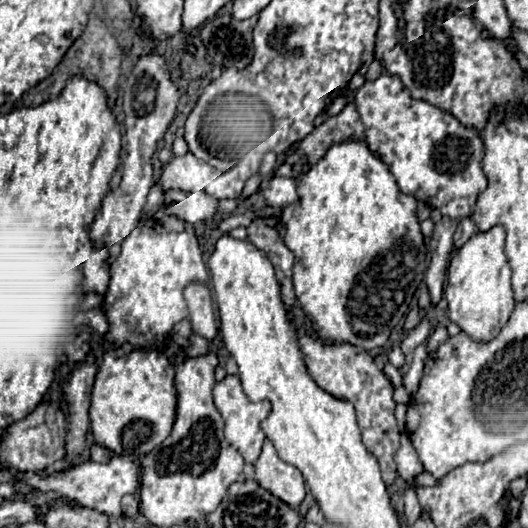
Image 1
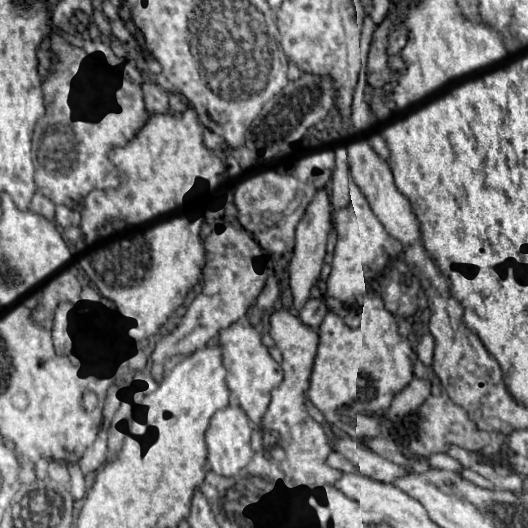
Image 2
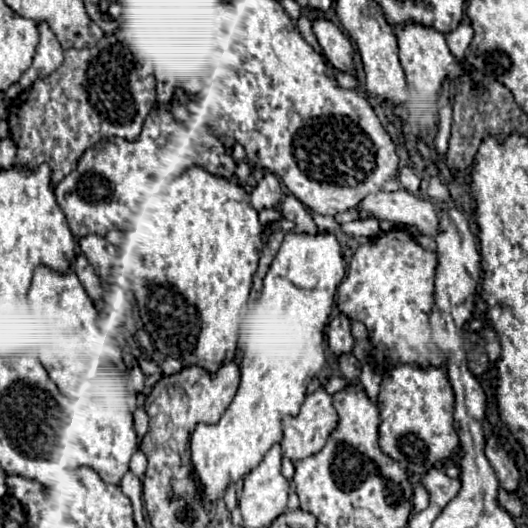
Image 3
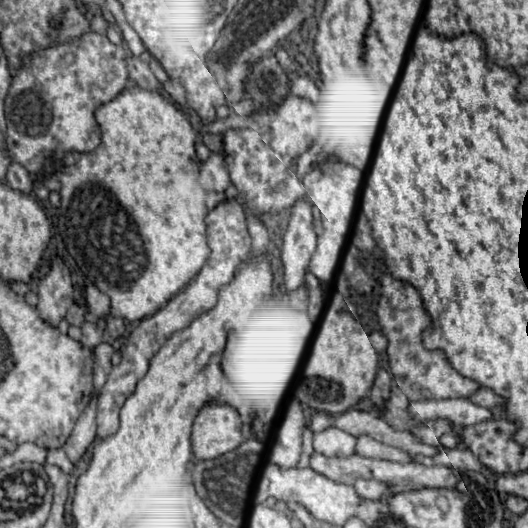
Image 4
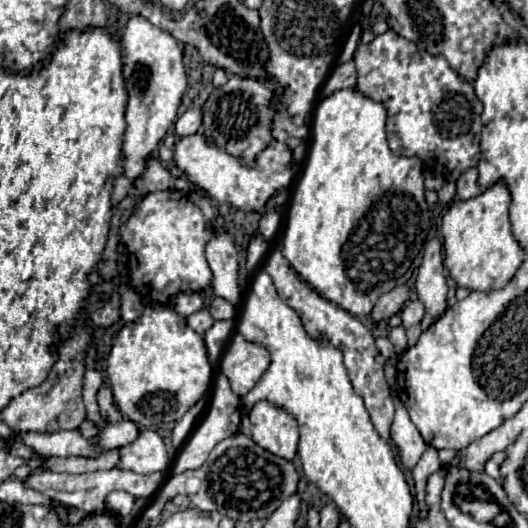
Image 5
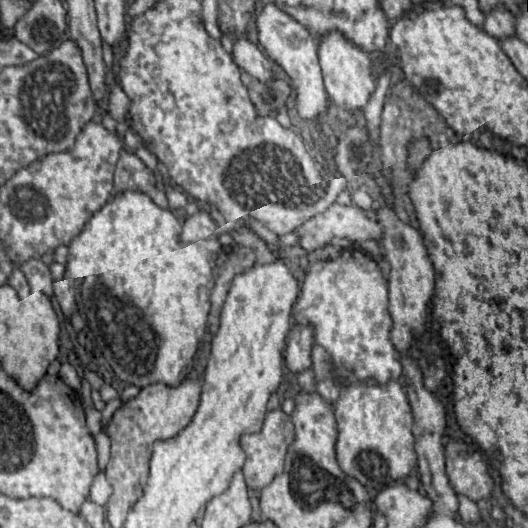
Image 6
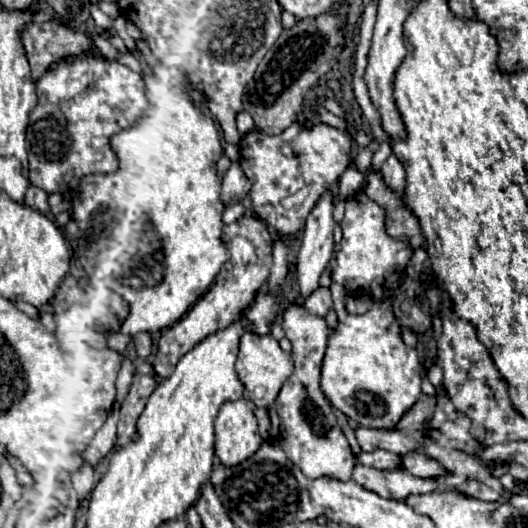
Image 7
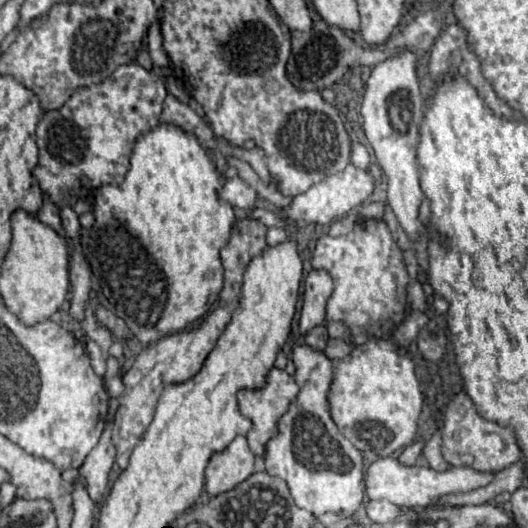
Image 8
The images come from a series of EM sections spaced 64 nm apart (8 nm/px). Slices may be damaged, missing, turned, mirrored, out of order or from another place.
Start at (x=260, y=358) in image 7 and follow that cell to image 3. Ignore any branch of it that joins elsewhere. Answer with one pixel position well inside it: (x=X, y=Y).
(x=306, y=436)

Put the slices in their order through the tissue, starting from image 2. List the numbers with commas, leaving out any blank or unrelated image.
2, 7, 4, 5, 8, 1, 6, 3

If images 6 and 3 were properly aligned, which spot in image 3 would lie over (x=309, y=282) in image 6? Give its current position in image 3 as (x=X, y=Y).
(x=352, y=261)

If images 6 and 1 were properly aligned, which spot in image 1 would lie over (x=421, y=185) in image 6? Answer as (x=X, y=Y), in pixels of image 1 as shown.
(x=102, y=143)

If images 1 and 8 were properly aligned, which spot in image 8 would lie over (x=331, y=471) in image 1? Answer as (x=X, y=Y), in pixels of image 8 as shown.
(x=179, y=466)

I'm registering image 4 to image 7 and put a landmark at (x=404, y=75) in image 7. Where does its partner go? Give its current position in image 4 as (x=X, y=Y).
(x=364, y=38)

